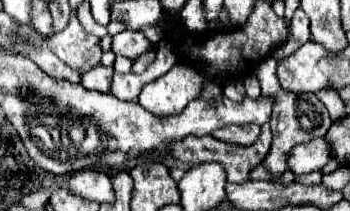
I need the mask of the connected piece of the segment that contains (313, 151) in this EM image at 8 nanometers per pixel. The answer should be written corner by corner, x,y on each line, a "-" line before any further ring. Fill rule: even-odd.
317,137
309,143
295,145
289,153
289,169
295,175
301,173
311,173
311,171
321,171
327,161
333,157
331,145
325,137

